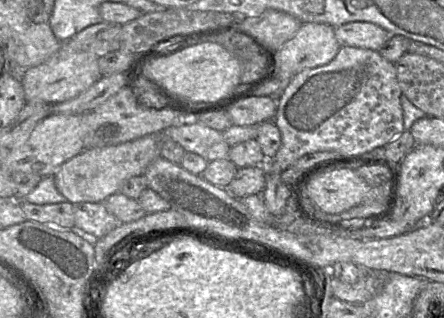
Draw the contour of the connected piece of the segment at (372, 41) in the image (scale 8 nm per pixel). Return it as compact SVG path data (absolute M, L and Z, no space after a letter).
M361 21L335 27L335 35L341 46L373 51L382 49L391 37L391 34L380 26Z

